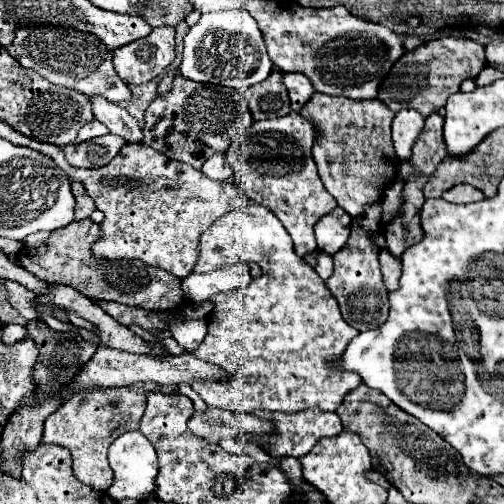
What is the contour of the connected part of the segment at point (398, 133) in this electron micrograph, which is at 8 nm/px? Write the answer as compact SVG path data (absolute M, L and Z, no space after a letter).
M402 110L396 114L392 124L392 140L400 160L410 160L410 148L422 132L424 118L414 110Z

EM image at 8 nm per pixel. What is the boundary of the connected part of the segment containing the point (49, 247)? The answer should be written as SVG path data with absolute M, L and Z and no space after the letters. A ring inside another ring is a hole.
M90 218L72 222L66 228L52 232L46 244L38 248L22 248L18 254L20 264L44 282L58 282L78 292L84 292L92 300L114 300L126 306L138 306L144 310L170 310L184 304L180 280L170 272L146 266L138 260L96 260L91 247L100 235L99 224Z

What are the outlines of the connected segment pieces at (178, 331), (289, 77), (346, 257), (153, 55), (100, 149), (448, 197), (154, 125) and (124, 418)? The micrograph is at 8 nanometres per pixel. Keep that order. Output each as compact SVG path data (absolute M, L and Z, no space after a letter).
M205 319L174 320L174 322L170 322L168 328L170 328L174 340L178 340L178 344L186 352L192 352L204 340L208 326Z
M282 72L282 74L284 74L282 84L288 90L292 108L294 108L294 112L298 112L302 108L302 104L314 94L314 88L312 88L310 80L300 72Z
M352 232L346 246L334 254L334 274L326 280L326 288L338 300L348 324L382 324L388 316L388 290L382 284L378 252L380 248L368 240L366 232Z
M154 28L150 36L112 52L114 70L126 84L144 84L174 60L174 28Z
M106 134L106 136L90 138L80 144L68 144L64 148L64 154L66 160L76 168L100 168L108 164L124 144L126 140L122 140L120 136Z
M458 184L458 186L450 188L450 190L446 190L446 192L442 194L442 198L444 198L446 202L452 202L452 204L468 204L468 202L478 202L478 200L482 200L484 194L482 194L478 188L470 186L470 184Z
M176 76L172 90L166 96L156 98L146 110L146 124L142 128L142 144L166 154L172 160L186 162L200 168L216 152L226 152L234 134L250 128L252 118L244 102L234 100L236 92L228 92L222 86L210 86Z
M130 384L122 388L92 388L92 390L78 390L68 396L62 406L44 422L44 436L42 442L46 444L60 444L72 452L74 460L74 476L88 484L94 490L106 490L112 484L114 472L108 464L108 446L112 440L124 432L138 430L142 420L142 412L146 410L146 396L150 392L174 394L174 386L162 384Z

